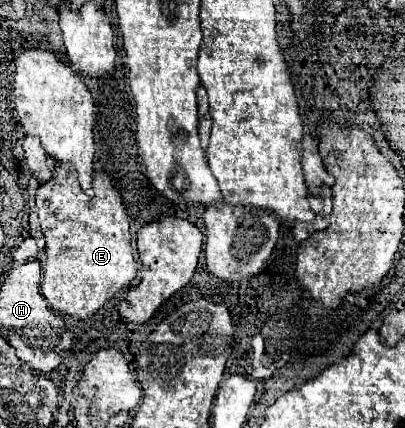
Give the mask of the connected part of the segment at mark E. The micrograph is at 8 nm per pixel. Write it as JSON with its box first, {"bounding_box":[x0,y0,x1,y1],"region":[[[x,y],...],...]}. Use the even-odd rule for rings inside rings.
{"bounding_box":[36,166,138,320],"region":[[[56,166],[56,176],[40,184],[36,206],[46,238],[42,294],[58,314],[88,320],[124,288],[124,282],[132,282],[138,270],[122,200],[104,172],[94,174],[94,196],[90,198],[80,188],[72,166]]]}

